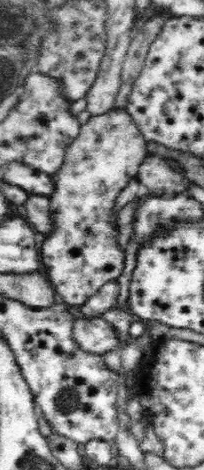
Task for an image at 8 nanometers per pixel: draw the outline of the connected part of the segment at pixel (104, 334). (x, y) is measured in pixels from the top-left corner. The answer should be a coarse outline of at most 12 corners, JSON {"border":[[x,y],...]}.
{"border":[[103,315],[75,319],[73,332],[84,350],[119,350],[121,333]]}

